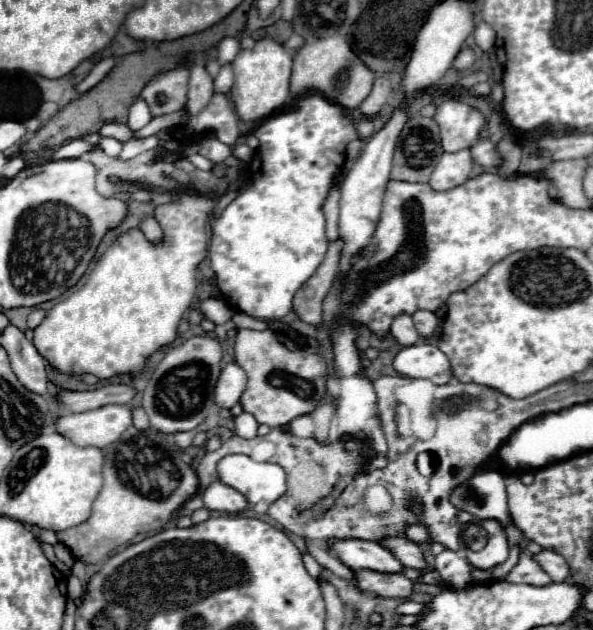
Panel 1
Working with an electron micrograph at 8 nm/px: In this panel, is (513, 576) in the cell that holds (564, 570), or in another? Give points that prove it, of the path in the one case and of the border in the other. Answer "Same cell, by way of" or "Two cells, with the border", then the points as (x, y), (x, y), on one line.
Two cells, with the border (532, 554), (534, 561), (536, 561), (536, 563), (538, 563), (538, 565), (540, 565), (542, 569), (544, 569), (544, 571), (552, 578), (553, 582)

